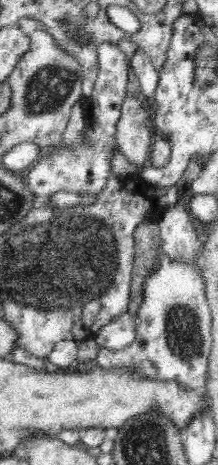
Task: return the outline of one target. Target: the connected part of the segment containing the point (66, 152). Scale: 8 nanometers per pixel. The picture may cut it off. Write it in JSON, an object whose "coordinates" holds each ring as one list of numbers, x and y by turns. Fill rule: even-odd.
{"coordinates":[[100,45,97,47,99,54,100,68,97,81,90,96,85,97,85,116,84,127,80,133,80,139,77,142,60,142,38,156,36,163,34,162,29,168,23,171,21,179,23,186,31,191,32,195,36,197,45,198,57,191,99,191,106,187,110,177,125,177,124,175,116,175,114,170,114,159,118,155,118,125,123,113,122,106,124,106,127,99,128,79,130,79,129,59,118,51,117,45]]}

